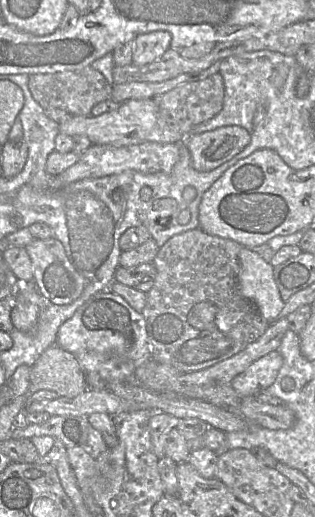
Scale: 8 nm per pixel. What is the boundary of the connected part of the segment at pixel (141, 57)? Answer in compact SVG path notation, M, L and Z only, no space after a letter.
M153 31L135 38L133 64L146 65L160 58L171 46L168 31Z

